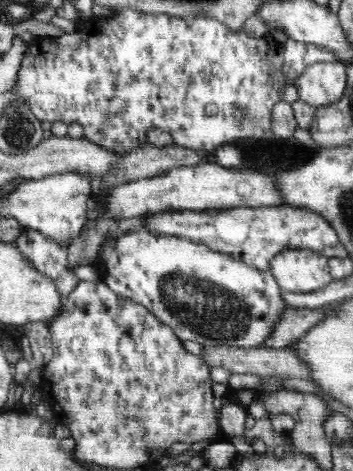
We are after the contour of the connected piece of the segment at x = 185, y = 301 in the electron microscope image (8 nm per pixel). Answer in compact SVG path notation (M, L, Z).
M144 227L137 232L125 233L115 242L108 242L106 238L96 259L100 280L109 285L116 296L143 305L149 313L171 328L178 339L204 346L257 348L265 342L286 309L281 297L282 290L269 268L257 270L227 253L215 252L186 238L154 234Z

